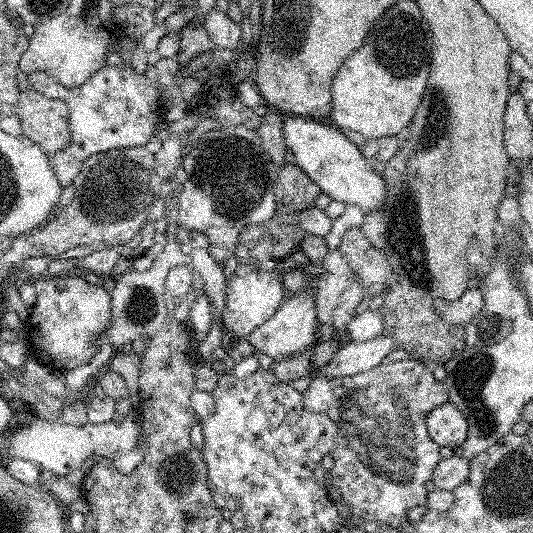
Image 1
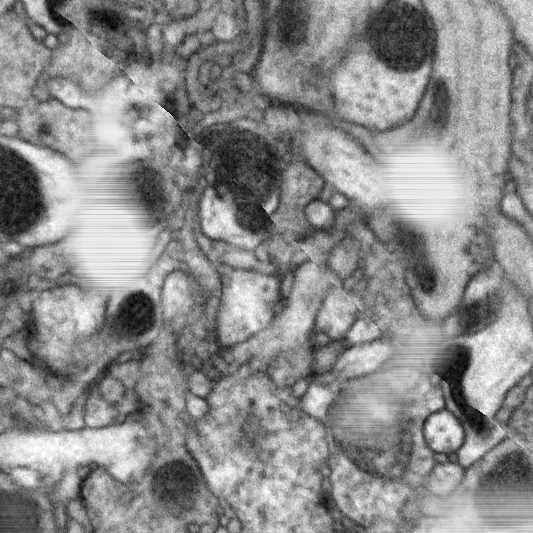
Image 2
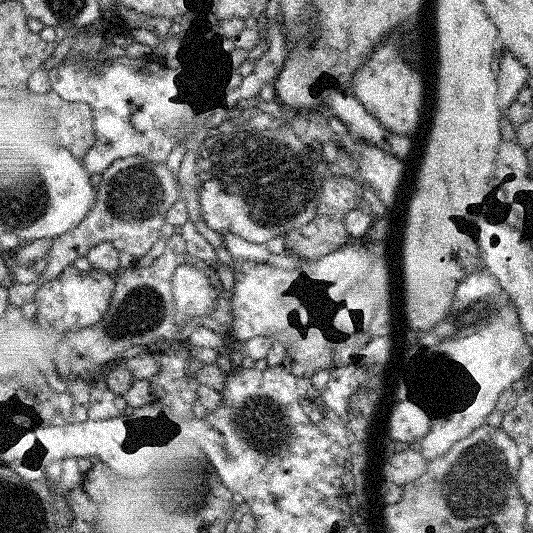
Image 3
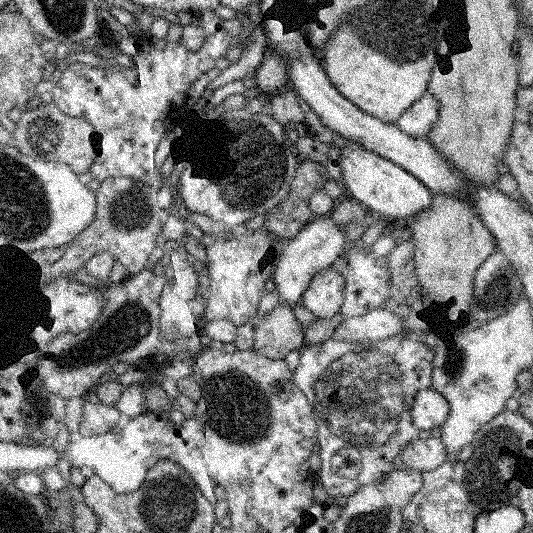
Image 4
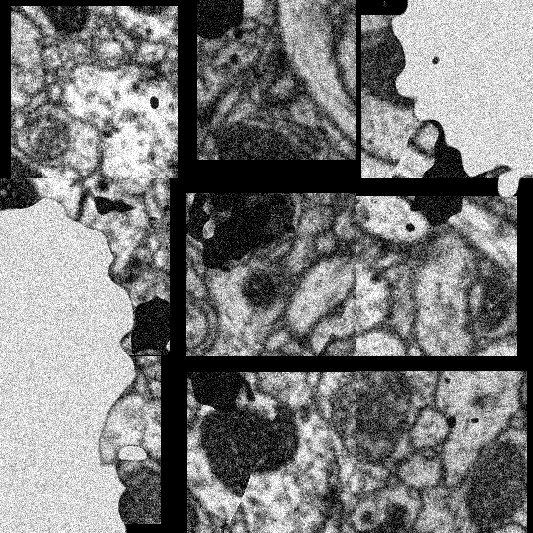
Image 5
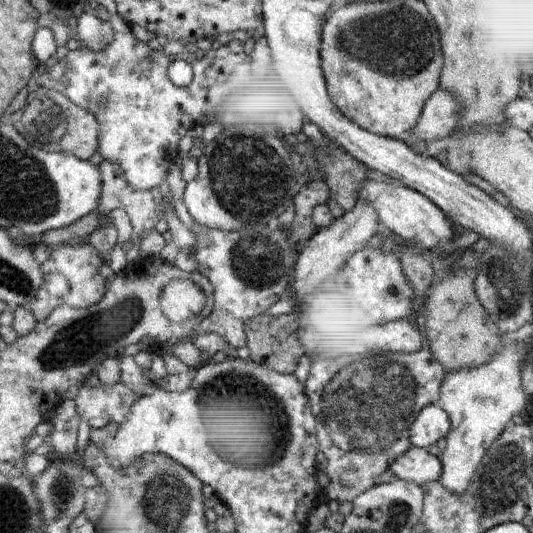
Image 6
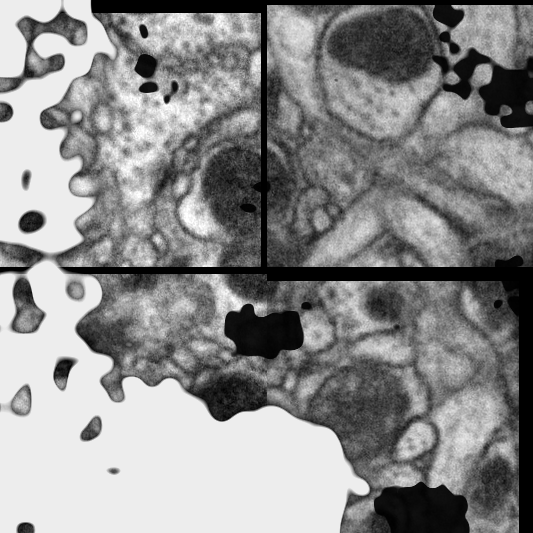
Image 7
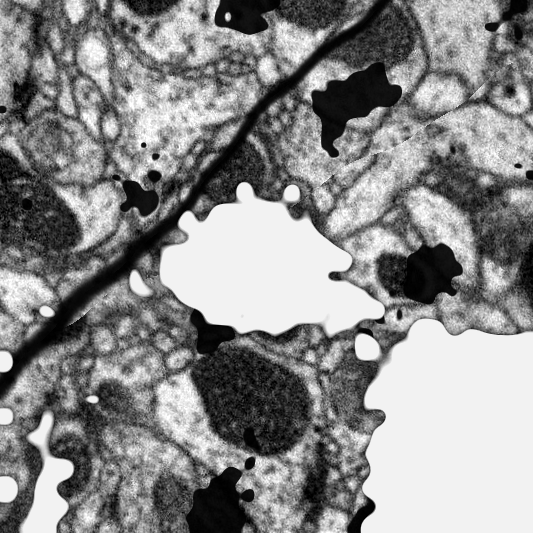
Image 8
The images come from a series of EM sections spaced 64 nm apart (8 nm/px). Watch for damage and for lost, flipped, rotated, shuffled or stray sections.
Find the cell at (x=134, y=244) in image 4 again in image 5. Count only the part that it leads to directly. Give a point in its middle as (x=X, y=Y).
(x=117, y=220)

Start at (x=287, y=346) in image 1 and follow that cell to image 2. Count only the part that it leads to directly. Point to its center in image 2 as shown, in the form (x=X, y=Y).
(x=313, y=278)

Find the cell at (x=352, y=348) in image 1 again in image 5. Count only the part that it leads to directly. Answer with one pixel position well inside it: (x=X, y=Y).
(x=377, y=344)

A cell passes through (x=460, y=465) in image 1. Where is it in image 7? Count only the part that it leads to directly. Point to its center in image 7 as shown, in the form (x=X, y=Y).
(x=399, y=479)

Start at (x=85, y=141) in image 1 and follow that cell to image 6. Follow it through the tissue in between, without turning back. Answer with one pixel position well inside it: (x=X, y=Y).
(x=141, y=115)

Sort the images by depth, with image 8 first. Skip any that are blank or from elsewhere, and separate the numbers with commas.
8, 7, 6, 5, 4, 3, 2, 1

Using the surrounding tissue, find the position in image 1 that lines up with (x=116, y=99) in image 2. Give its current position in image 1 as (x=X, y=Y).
(x=94, y=90)

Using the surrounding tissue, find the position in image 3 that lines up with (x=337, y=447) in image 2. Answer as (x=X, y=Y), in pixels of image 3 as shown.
(x=358, y=442)

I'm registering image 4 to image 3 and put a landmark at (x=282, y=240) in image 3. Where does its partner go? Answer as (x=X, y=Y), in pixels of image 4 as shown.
(x=254, y=223)

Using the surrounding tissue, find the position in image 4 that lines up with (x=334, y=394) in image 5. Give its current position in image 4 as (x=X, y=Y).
(x=316, y=374)

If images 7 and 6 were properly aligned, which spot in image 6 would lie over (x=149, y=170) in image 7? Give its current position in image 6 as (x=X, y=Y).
(x=155, y=157)

